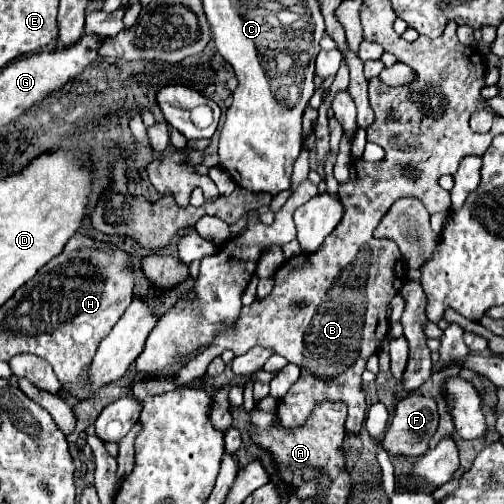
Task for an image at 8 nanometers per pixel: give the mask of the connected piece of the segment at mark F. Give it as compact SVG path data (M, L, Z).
M413 392L403 400L399 400L399 404L395 406L395 414L387 424L381 446L393 456L421 456L429 450L429 440L437 432L437 426L439 426L439 412L435 400Z

